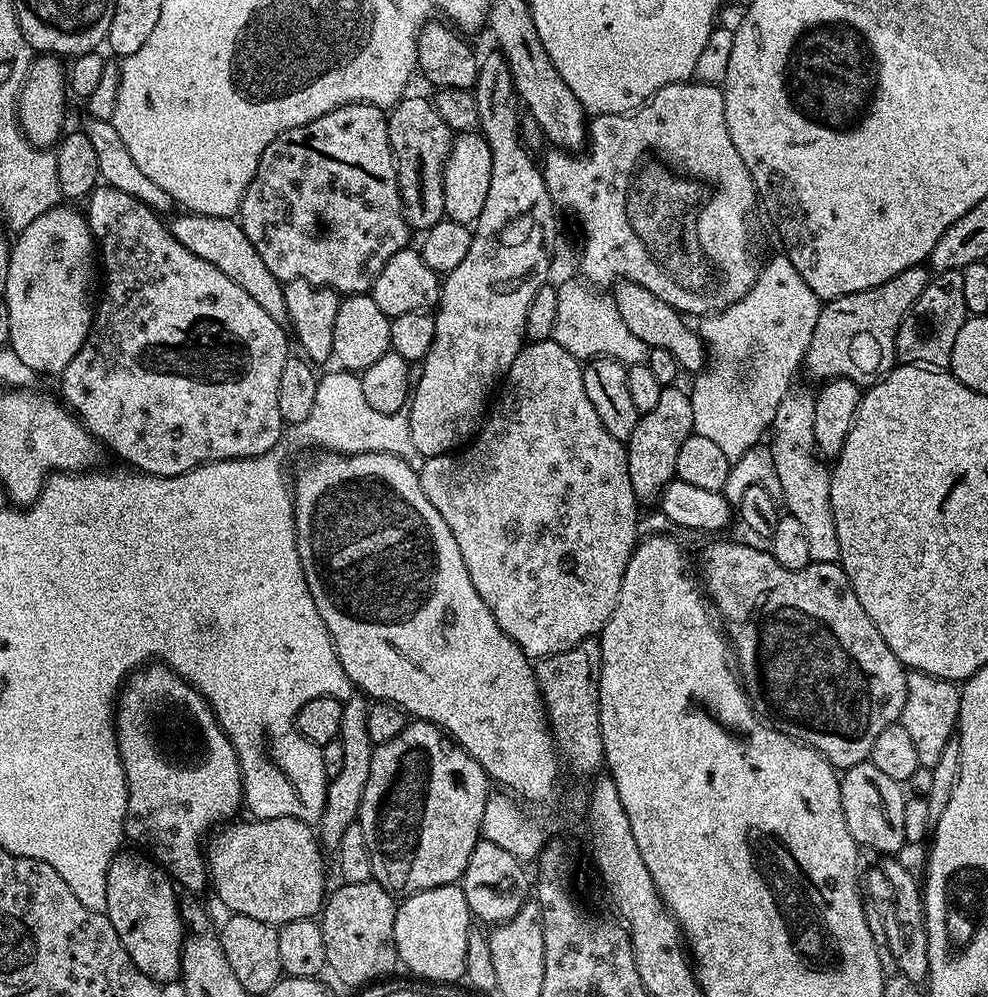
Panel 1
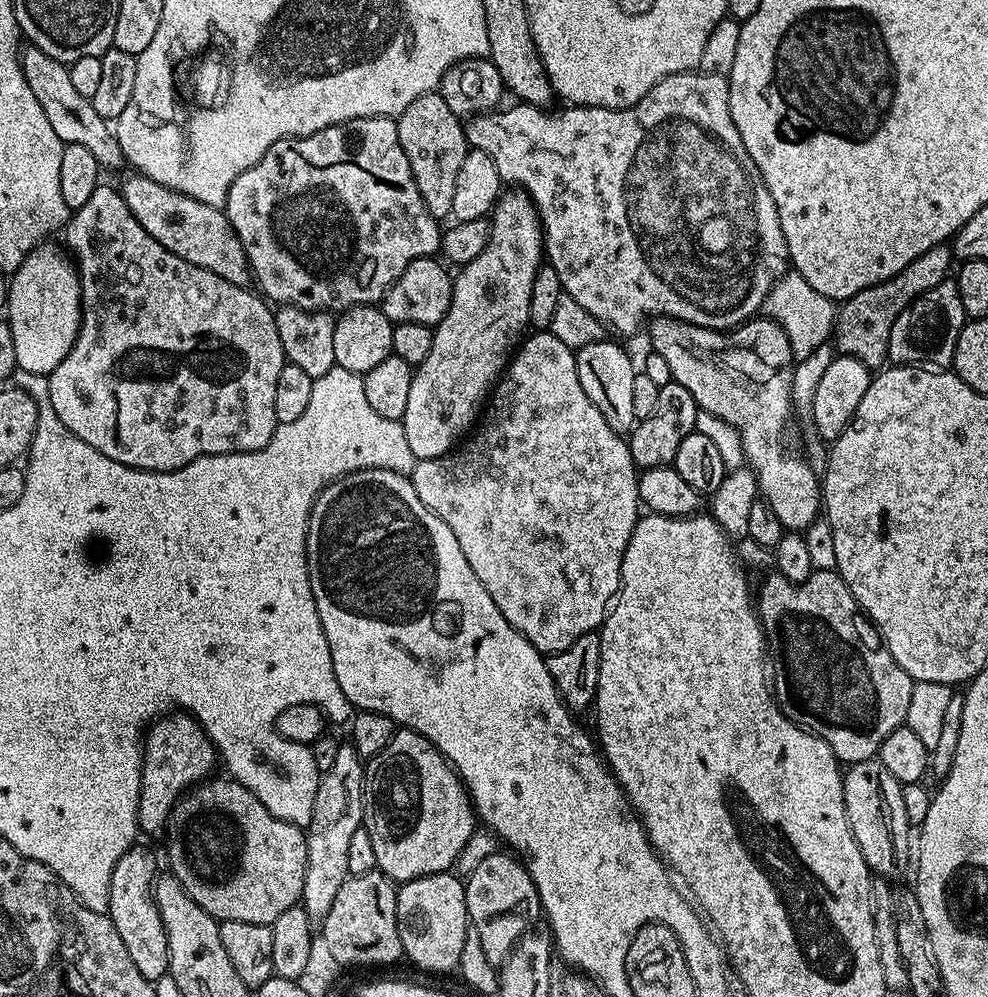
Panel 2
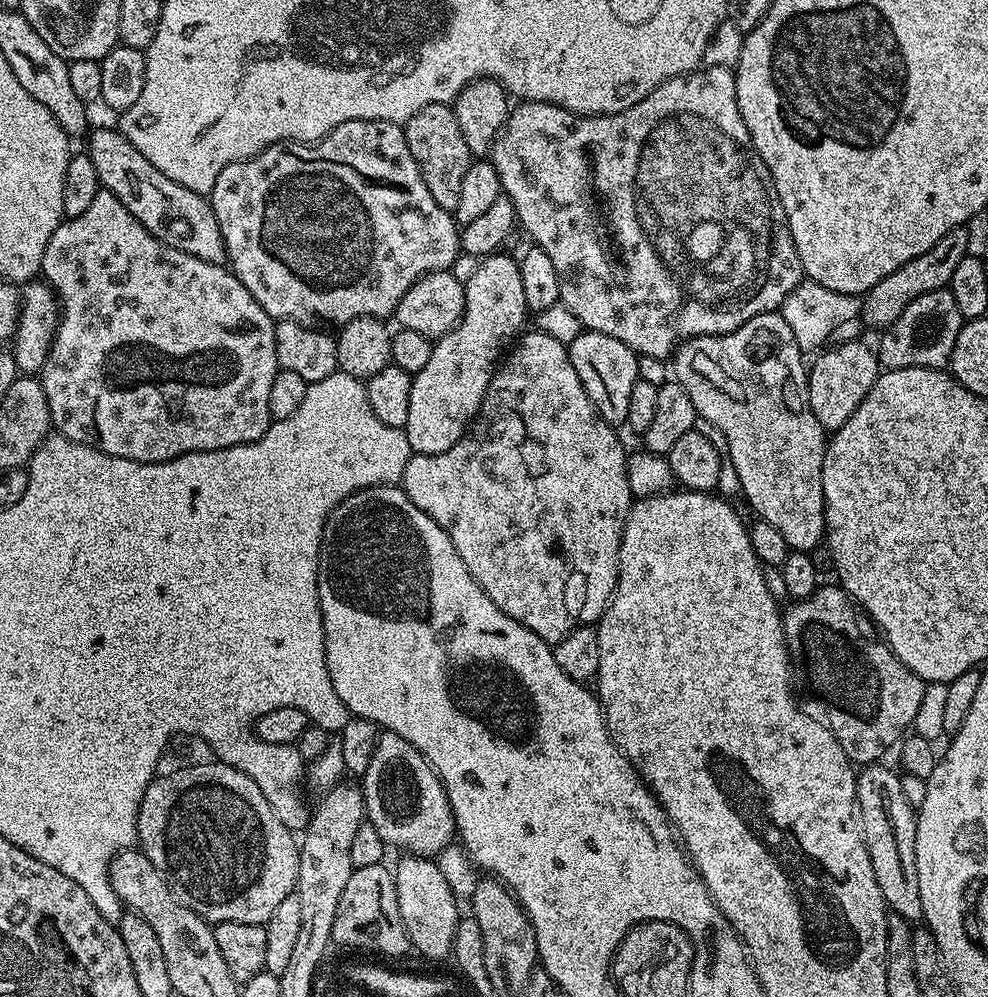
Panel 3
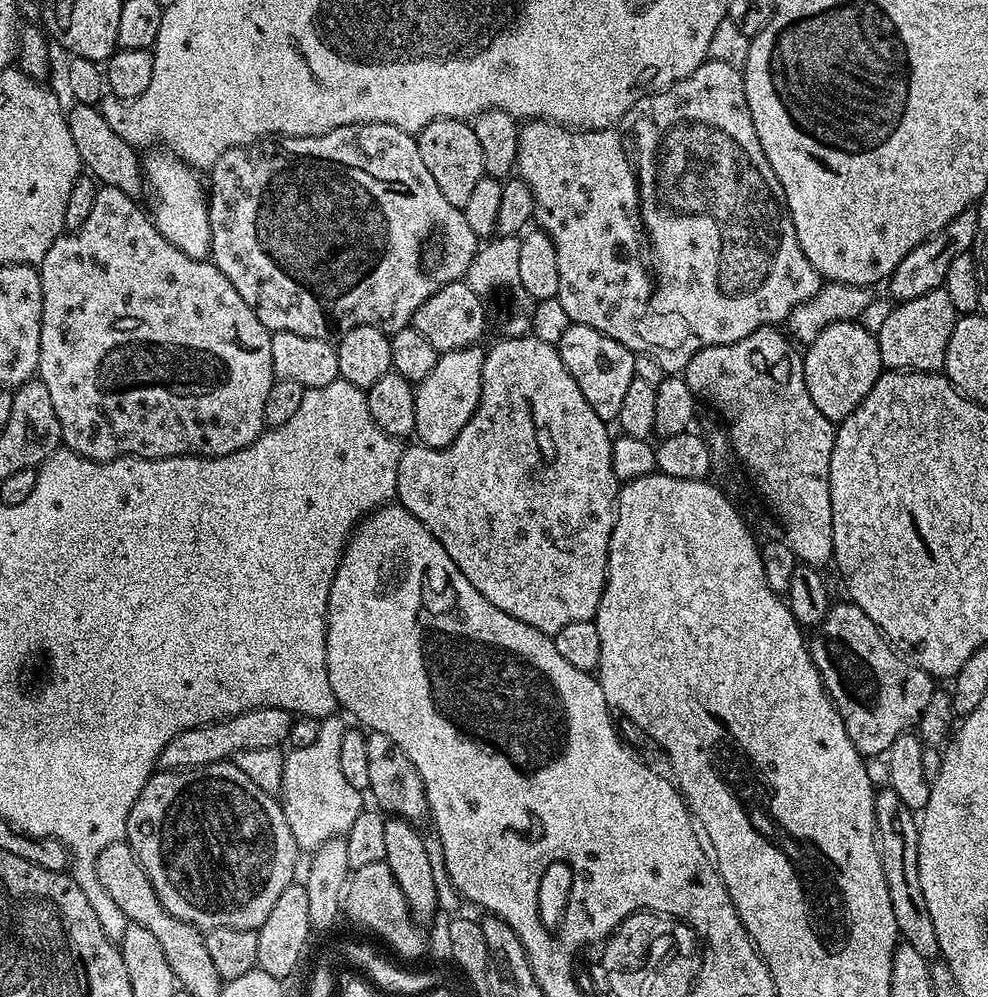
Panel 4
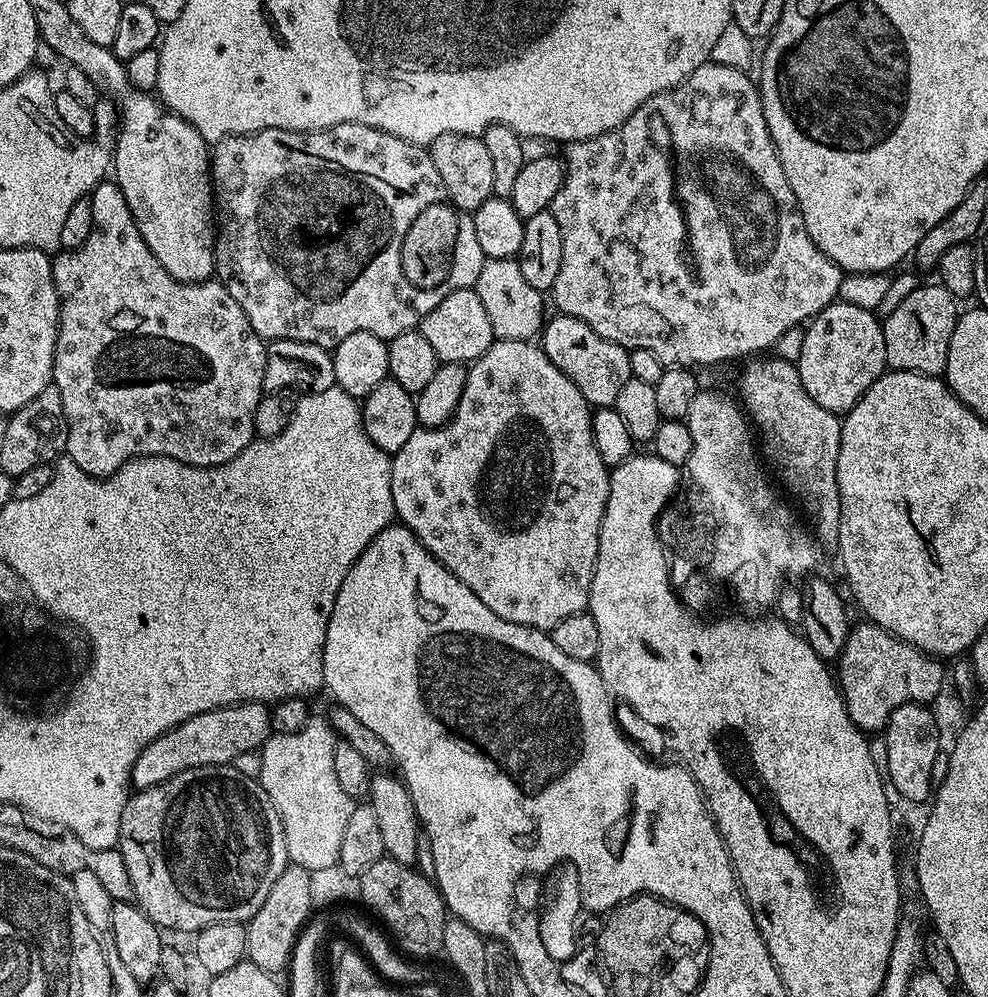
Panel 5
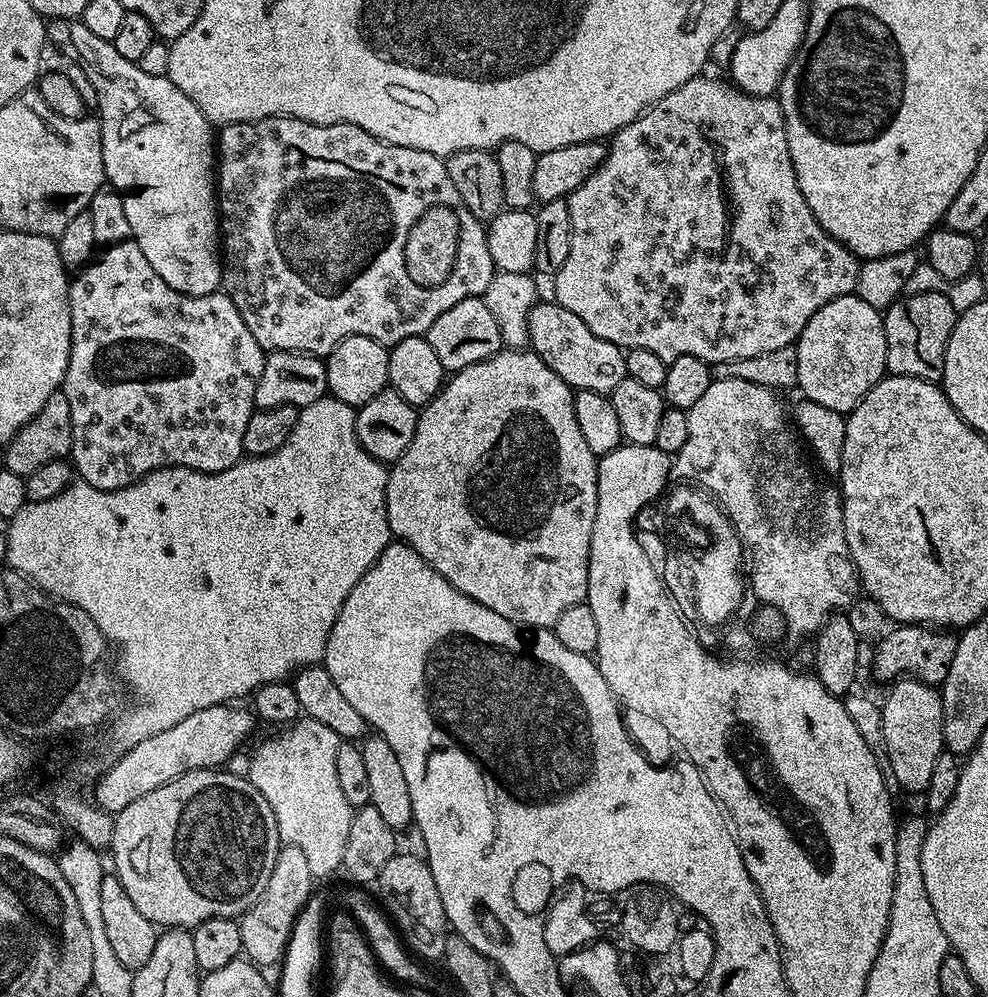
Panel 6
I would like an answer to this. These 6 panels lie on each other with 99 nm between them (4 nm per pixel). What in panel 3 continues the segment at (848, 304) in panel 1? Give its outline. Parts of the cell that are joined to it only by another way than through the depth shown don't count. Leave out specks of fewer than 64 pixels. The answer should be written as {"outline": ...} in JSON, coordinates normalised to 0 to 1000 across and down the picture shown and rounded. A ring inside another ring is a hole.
{"outline":[[[974,228],[962,231],[962,235],[953,235],[953,239],[949,239],[949,243],[945,243],[945,247],[941,247],[941,251],[937,251],[937,255],[929,255],[929,259],[921,259],[921,263],[917,263],[917,267],[905,271],[905,275],[897,275],[897,279],[893,279],[893,283],[889,283],[889,287],[885,287],[880,293],[874,294],[870,317],[876,326],[880,330],[900,329],[909,319],[909,315],[913,315],[913,311],[917,311],[917,307],[921,307],[921,303],[925,303],[925,299],[950,289],[961,288],[970,263],[974,263],[974,259],[981,256],[980,232],[979,228]]]}

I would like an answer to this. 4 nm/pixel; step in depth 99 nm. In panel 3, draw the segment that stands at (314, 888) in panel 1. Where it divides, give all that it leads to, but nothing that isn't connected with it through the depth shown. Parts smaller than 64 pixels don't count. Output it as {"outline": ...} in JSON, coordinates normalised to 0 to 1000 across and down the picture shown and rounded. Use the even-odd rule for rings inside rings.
{"outline":[[[214,764],[215,766],[194,766],[191,770],[182,770],[179,774],[170,774],[159,777],[150,786],[148,796],[144,796],[144,804],[140,812],[140,828],[138,829],[138,842],[143,855],[160,869],[162,876],[170,882],[170,888],[173,889],[174,895],[196,917],[200,917],[212,927],[218,929],[225,925],[249,925],[250,927],[270,927],[273,917],[277,917],[277,912],[285,906],[285,901],[297,898],[300,893],[300,882],[304,872],[304,852],[302,850],[301,840],[293,830],[285,828],[281,816],[273,812],[273,804],[269,804],[269,796],[261,792],[261,788],[245,772],[237,772],[237,768]]]}

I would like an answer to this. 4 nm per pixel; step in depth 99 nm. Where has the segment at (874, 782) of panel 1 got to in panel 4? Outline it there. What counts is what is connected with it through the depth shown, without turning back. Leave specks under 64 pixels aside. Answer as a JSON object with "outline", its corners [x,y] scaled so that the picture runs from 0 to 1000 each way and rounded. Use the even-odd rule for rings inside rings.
{"outline":[[[892,789],[887,795],[887,803],[885,804],[885,820],[887,821],[887,842],[891,848],[891,860],[893,861],[893,873],[897,877],[897,890],[901,893],[901,909],[905,909],[905,925],[911,934],[910,942],[916,947],[925,949],[929,956],[933,957],[940,965],[946,964],[951,959],[951,950],[949,949],[949,936],[945,934],[945,925],[941,922],[941,912],[937,910],[937,900],[933,898],[933,889],[929,885],[929,822],[925,817],[924,811],[917,808],[917,804],[913,804],[913,800],[909,800],[909,796],[905,796],[905,792],[901,789]]]}

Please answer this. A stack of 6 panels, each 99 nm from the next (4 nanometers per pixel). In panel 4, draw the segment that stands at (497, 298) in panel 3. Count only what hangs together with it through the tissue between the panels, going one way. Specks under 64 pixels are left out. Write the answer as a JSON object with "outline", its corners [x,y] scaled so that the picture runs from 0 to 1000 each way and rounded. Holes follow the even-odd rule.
{"outline":[[[486,347],[460,351],[459,353],[446,353],[439,363],[439,371],[427,379],[427,383],[420,386],[421,398],[419,399],[419,434],[420,440],[432,449],[453,449],[464,435],[468,435],[468,427],[476,423],[480,411],[486,402],[488,395],[488,367],[490,366],[491,350]]]}

